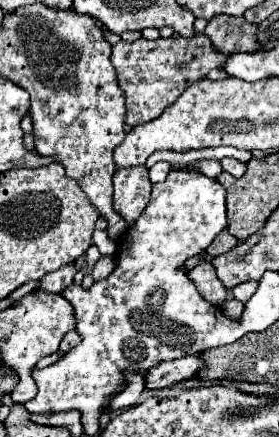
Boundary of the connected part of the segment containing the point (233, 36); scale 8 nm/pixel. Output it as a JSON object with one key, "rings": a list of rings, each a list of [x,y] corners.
{"rings":[[[215,16],[209,20],[207,28],[203,30],[211,42],[225,54],[235,54],[235,52],[257,52],[257,40],[255,32],[257,26],[249,24],[243,16]]]}

